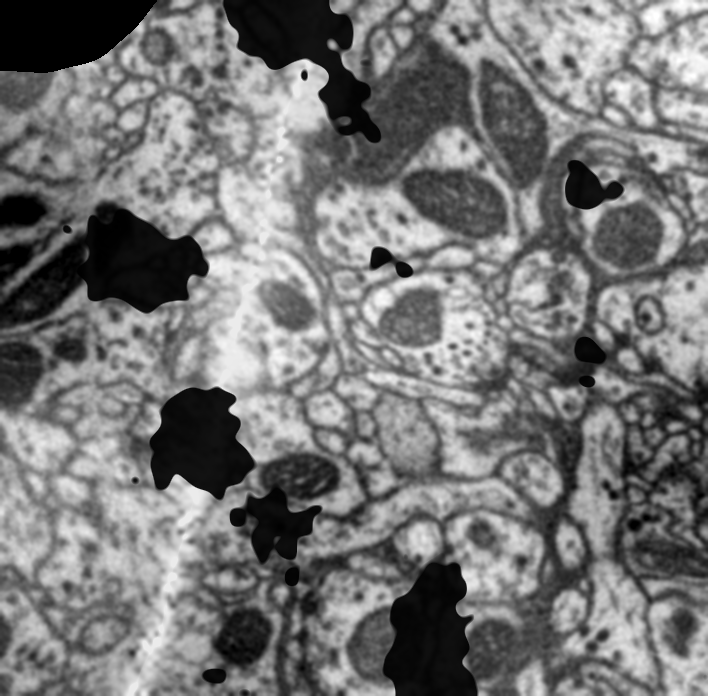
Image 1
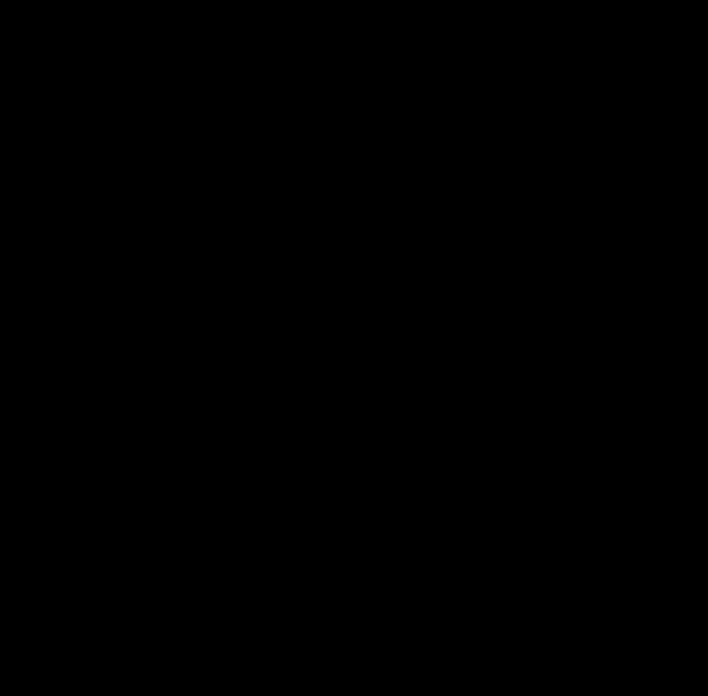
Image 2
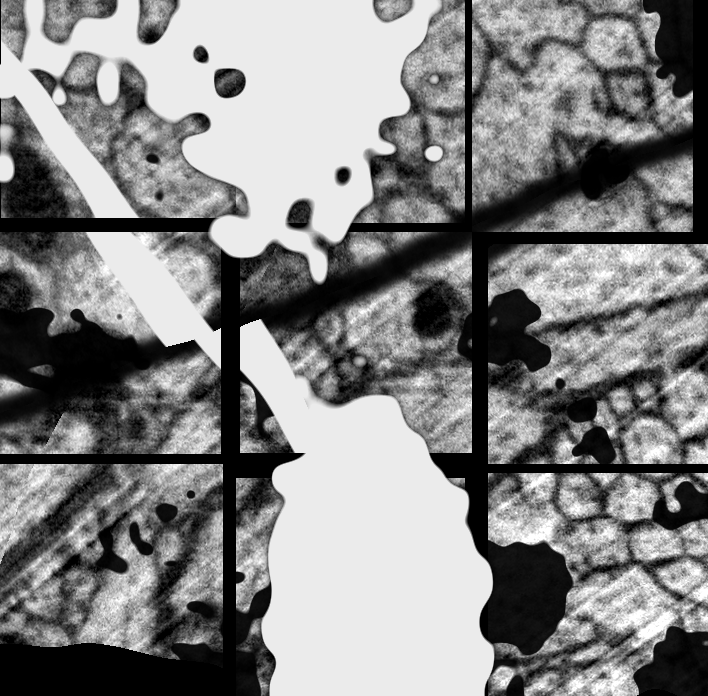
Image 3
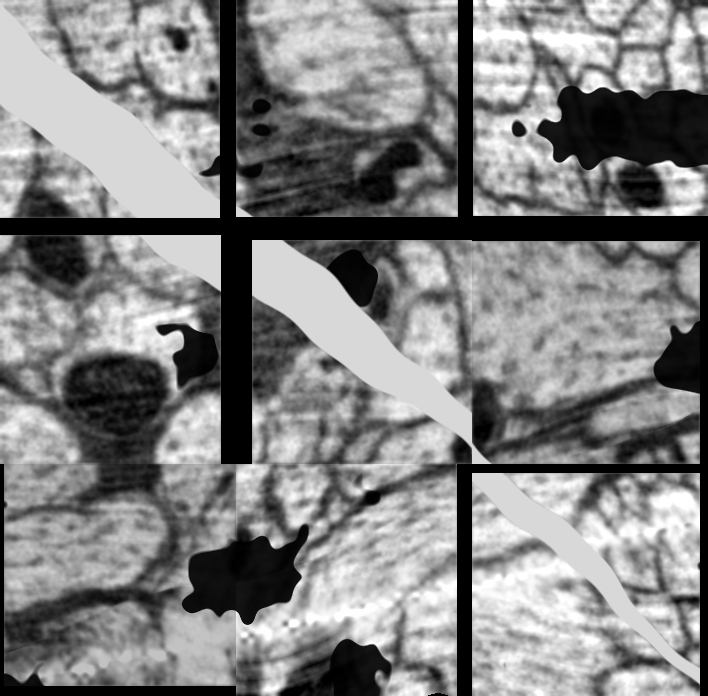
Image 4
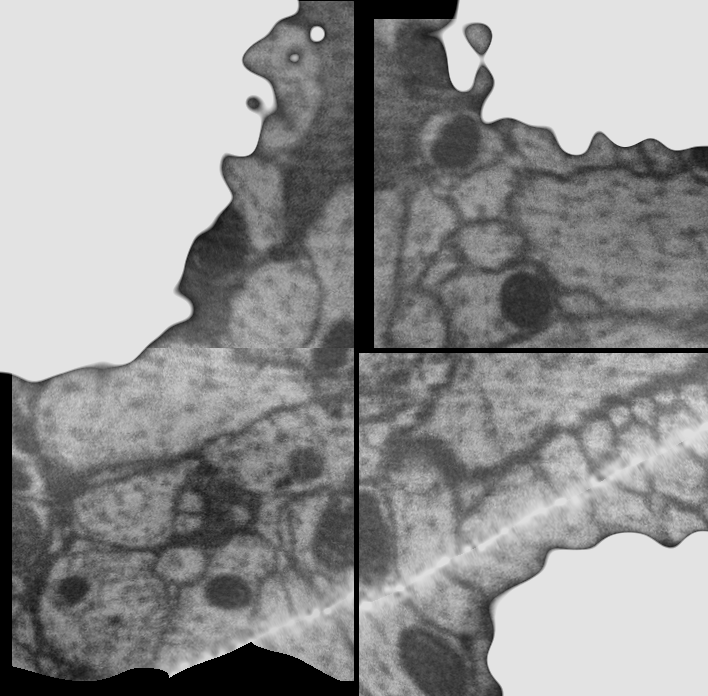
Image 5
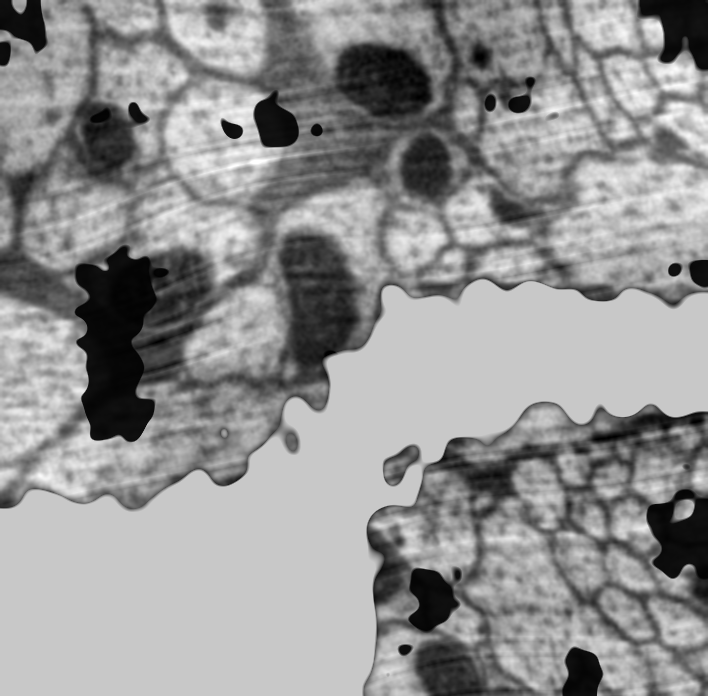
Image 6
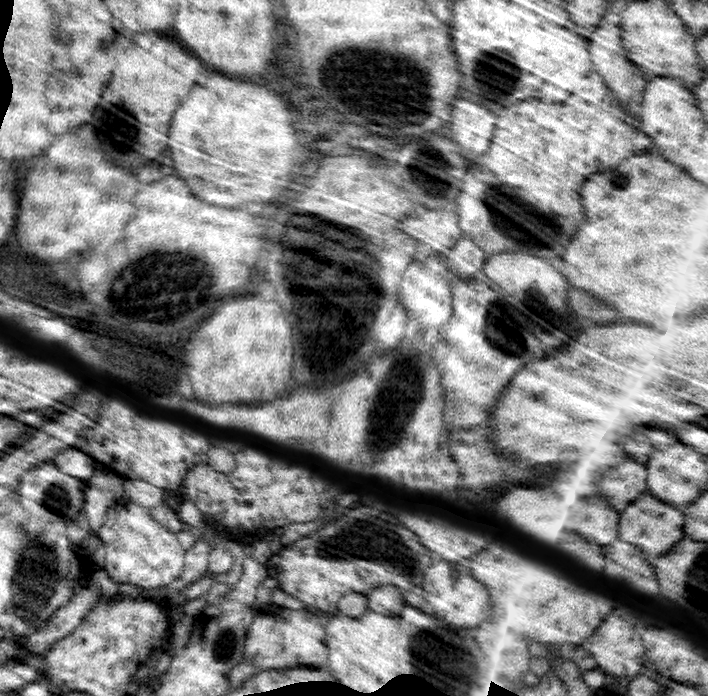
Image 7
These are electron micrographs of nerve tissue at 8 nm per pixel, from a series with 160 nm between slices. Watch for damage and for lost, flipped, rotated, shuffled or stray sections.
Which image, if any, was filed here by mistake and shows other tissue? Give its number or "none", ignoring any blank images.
1

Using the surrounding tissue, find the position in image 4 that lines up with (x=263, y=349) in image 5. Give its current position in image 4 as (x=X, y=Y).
(x=202, y=491)

